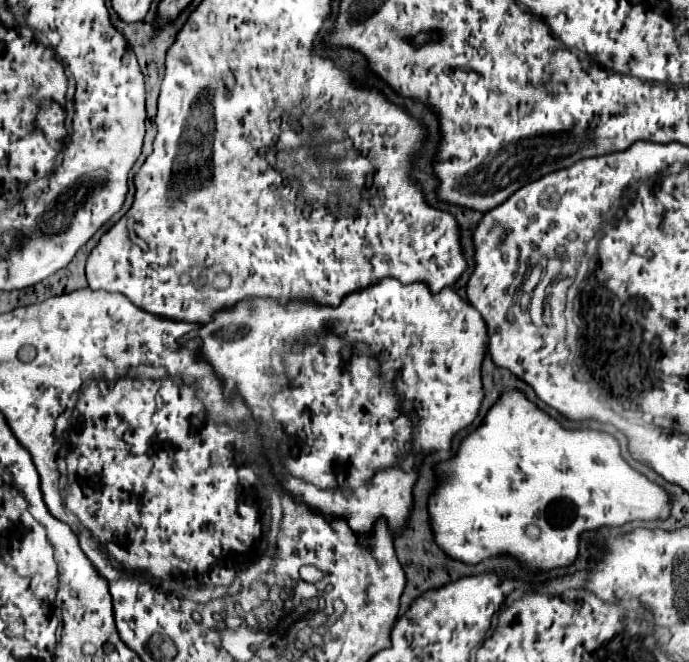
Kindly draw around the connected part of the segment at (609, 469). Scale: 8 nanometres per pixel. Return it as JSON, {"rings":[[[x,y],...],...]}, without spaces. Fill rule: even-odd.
{"rings":[[[505,393],[499,403],[487,413],[483,425],[469,433],[463,441],[461,441],[461,447],[459,447],[459,453],[455,455],[455,459],[451,461],[445,461],[441,465],[435,467],[437,475],[441,477],[441,483],[439,487],[435,489],[435,493],[431,495],[429,499],[429,515],[433,519],[433,531],[437,535],[437,543],[441,543],[441,549],[447,553],[447,555],[453,555],[453,559],[459,559],[463,563],[469,563],[469,565],[477,565],[481,559],[485,557],[493,557],[497,553],[509,553],[517,559],[521,559],[527,569],[535,571],[535,569],[555,569],[555,567],[567,567],[571,565],[575,559],[577,559],[577,547],[579,547],[579,535],[583,531],[593,531],[593,529],[599,529],[603,525],[611,525],[611,527],[617,527],[617,525],[623,525],[627,521],[635,521],[635,519],[657,519],[657,517],[665,517],[669,515],[669,499],[665,499],[665,491],[651,483],[647,477],[643,477],[641,473],[633,471],[625,459],[621,457],[619,453],[619,443],[607,435],[607,433],[599,433],[599,431],[591,431],[591,429],[575,429],[575,431],[569,431],[569,429],[563,429],[559,425],[559,421],[551,419],[547,413],[543,413],[537,405],[533,405],[531,401],[527,401],[527,397],[523,393]],[[529,525],[535,525],[539,529],[539,535],[537,539],[531,539],[531,535],[527,535],[527,527]]]}

